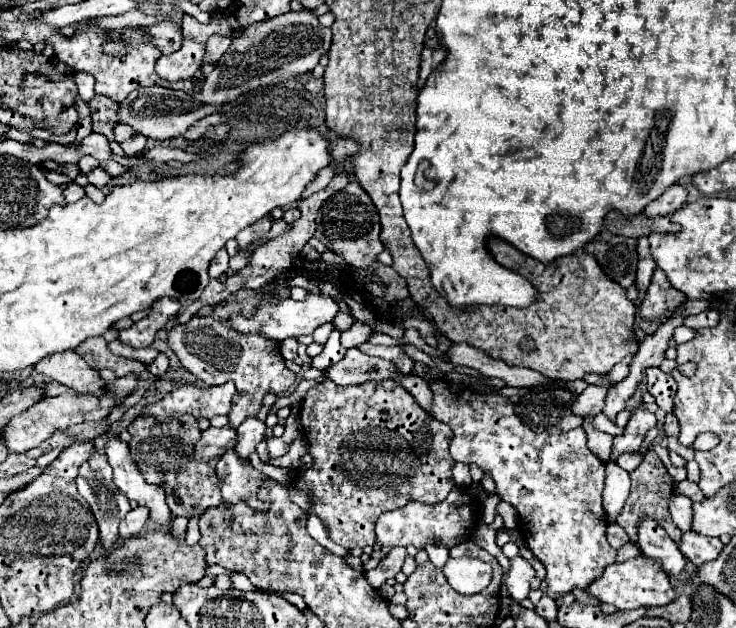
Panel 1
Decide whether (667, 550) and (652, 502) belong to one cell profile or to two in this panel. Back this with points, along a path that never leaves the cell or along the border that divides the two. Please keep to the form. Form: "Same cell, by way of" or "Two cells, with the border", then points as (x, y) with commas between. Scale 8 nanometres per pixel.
Two cells, with the border (636, 543), (638, 523), (643, 518), (649, 517), (656, 521), (658, 525), (661, 525), (666, 530), (666, 533), (679, 544)

